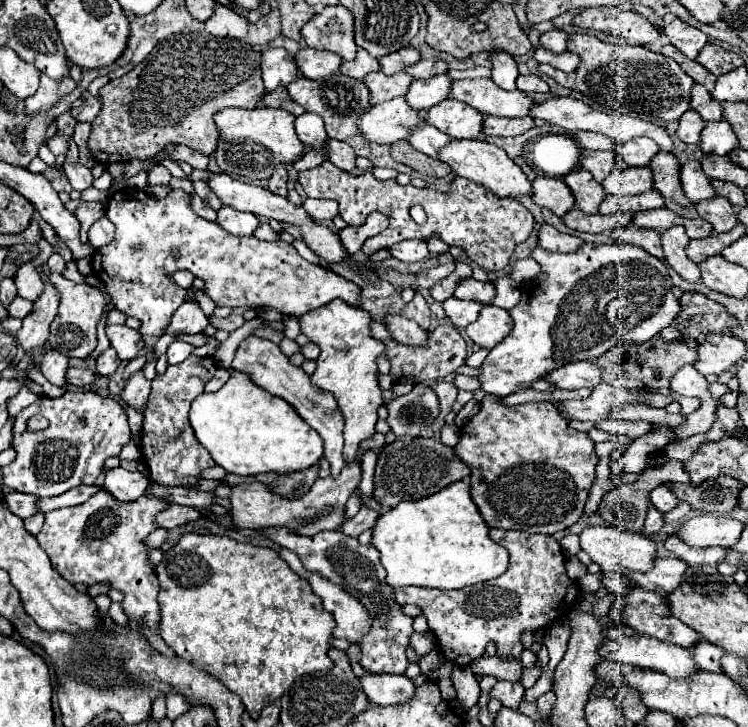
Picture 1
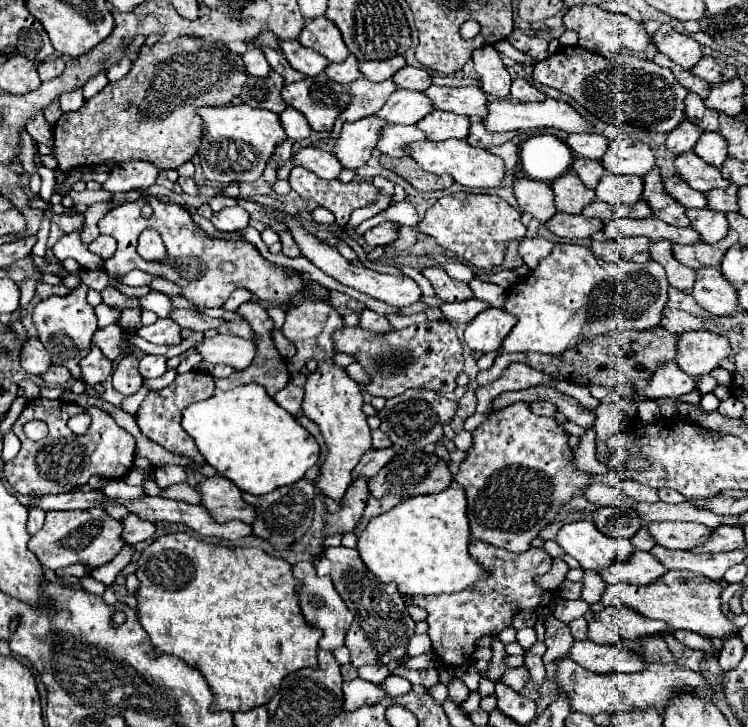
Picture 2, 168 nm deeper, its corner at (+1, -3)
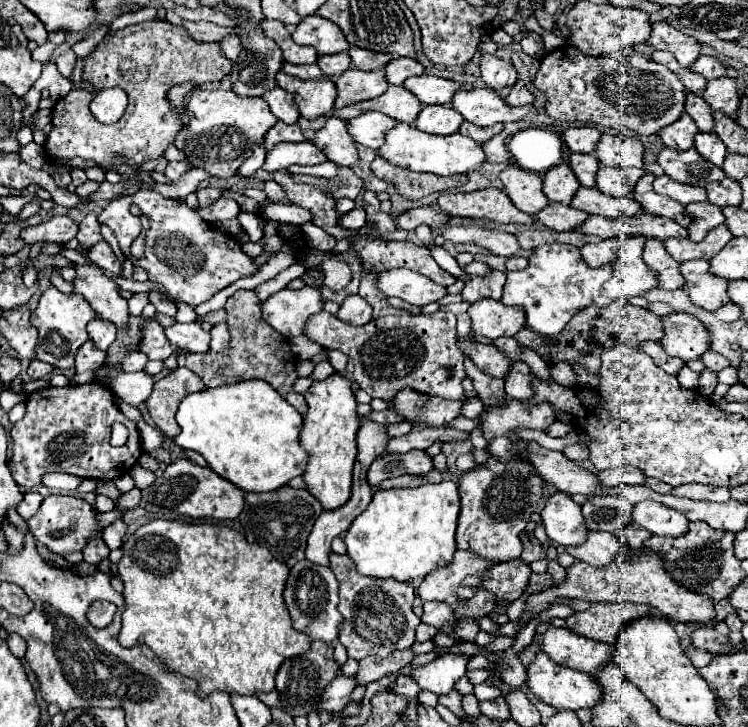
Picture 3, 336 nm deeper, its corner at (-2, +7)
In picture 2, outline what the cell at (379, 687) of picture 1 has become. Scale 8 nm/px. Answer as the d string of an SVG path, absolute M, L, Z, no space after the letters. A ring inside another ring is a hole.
M354 678L350 682L342 684L344 694L344 710L358 710L360 706L370 706L370 702L378 702L378 698L384 698L386 692L368 680Z

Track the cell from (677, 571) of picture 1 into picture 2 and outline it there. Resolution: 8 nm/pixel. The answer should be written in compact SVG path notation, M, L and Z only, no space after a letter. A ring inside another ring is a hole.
M636 550L628 560L610 564L608 570L606 568L598 570L602 580L608 584L626 582L626 584L638 584L638 586L654 582L664 572L666 568L650 552L640 552L640 550Z

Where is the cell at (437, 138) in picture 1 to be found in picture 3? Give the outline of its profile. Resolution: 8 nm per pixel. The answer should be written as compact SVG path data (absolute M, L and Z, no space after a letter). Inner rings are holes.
M365 112L349 120L349 134L355 138L355 142L377 150L381 148L381 142L385 142L385 132L395 126L397 120L393 120L391 116L385 116L381 112Z

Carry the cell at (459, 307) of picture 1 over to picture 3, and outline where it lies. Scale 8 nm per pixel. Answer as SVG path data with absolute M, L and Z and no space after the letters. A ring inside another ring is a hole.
M495 270L491 276L471 276L463 288L463 300L473 304L483 298L501 300L505 286L505 274Z

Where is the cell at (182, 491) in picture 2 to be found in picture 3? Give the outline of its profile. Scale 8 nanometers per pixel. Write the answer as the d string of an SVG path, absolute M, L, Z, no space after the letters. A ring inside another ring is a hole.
M135 464L129 474L131 474L131 478L135 480L135 486L137 486L137 488L147 488L147 486L153 484L153 480L155 480L155 474L149 472L149 470L145 470L145 468L141 468L139 464Z

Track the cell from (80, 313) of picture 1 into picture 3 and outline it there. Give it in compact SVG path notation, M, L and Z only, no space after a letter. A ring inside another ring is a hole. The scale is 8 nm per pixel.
M49 288L47 292L43 292L39 298L39 306L31 316L33 326L39 330L39 344L37 344L35 358L45 360L57 368L71 368L77 350L81 348L81 344L89 340L87 324L95 316L97 314L81 294L63 294L57 288Z

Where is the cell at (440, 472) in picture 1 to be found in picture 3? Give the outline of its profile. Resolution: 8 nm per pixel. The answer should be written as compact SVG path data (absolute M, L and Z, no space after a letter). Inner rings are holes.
M409 450L405 454L383 454L371 464L367 472L367 482L371 486L377 486L387 478L395 478L403 474L421 476L431 472L433 468L435 468L433 458L425 450Z

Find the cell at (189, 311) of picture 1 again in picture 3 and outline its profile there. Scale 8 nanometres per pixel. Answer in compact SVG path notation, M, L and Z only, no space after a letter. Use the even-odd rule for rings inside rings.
M157 318L143 320L139 350L149 356L149 360L165 360L175 350L169 340L165 340L165 328L157 322Z

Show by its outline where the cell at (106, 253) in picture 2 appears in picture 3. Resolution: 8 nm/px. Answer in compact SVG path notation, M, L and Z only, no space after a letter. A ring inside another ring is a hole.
M99 240L95 246L91 246L91 248L87 250L87 256L89 256L97 266L101 266L101 268L105 268L105 270L111 270L113 274L121 276L121 262L117 260L117 256L113 254L111 246L109 246L105 240Z

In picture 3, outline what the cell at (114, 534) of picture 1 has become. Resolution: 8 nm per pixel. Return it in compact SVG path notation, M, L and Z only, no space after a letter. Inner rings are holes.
M55 494L43 500L39 512L29 520L29 530L39 542L43 542L55 554L63 556L71 552L83 552L83 548L89 544L89 538L99 534L97 516L99 512L91 504L87 504L83 498Z

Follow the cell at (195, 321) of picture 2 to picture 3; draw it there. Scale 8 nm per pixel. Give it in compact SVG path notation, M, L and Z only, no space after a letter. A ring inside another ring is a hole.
M149 292L149 302L157 308L157 312L165 316L177 316L177 304L161 292Z

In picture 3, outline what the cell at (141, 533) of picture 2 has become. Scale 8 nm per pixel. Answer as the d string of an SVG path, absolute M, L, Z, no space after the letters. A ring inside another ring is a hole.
M115 520L113 524L109 524L105 530L103 530L103 542L111 548L111 550L117 550L121 546L121 540L123 536L127 534L127 524L123 520Z

